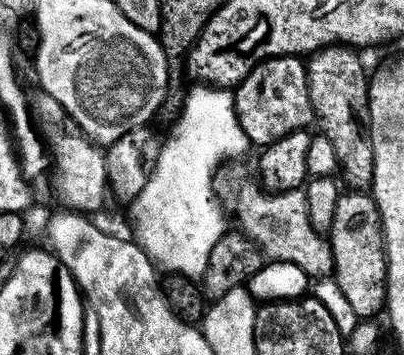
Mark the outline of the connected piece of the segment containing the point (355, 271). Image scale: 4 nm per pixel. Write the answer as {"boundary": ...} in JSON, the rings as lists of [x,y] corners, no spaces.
{"boundary":[[[352,191],[341,196],[330,240],[336,257],[334,281],[340,284],[340,293],[352,308],[353,315],[360,317],[356,319],[376,319],[379,313],[381,316],[388,304],[388,252],[384,246],[384,224],[375,197],[364,191]]]}

